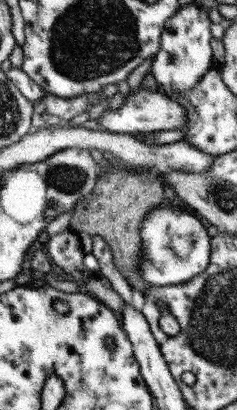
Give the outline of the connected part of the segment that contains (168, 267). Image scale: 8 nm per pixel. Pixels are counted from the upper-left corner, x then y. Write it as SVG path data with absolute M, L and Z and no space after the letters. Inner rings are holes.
M164 203L155 207L142 226L143 262L141 274L153 287L179 286L199 277L209 267L212 236L205 224L189 212Z

